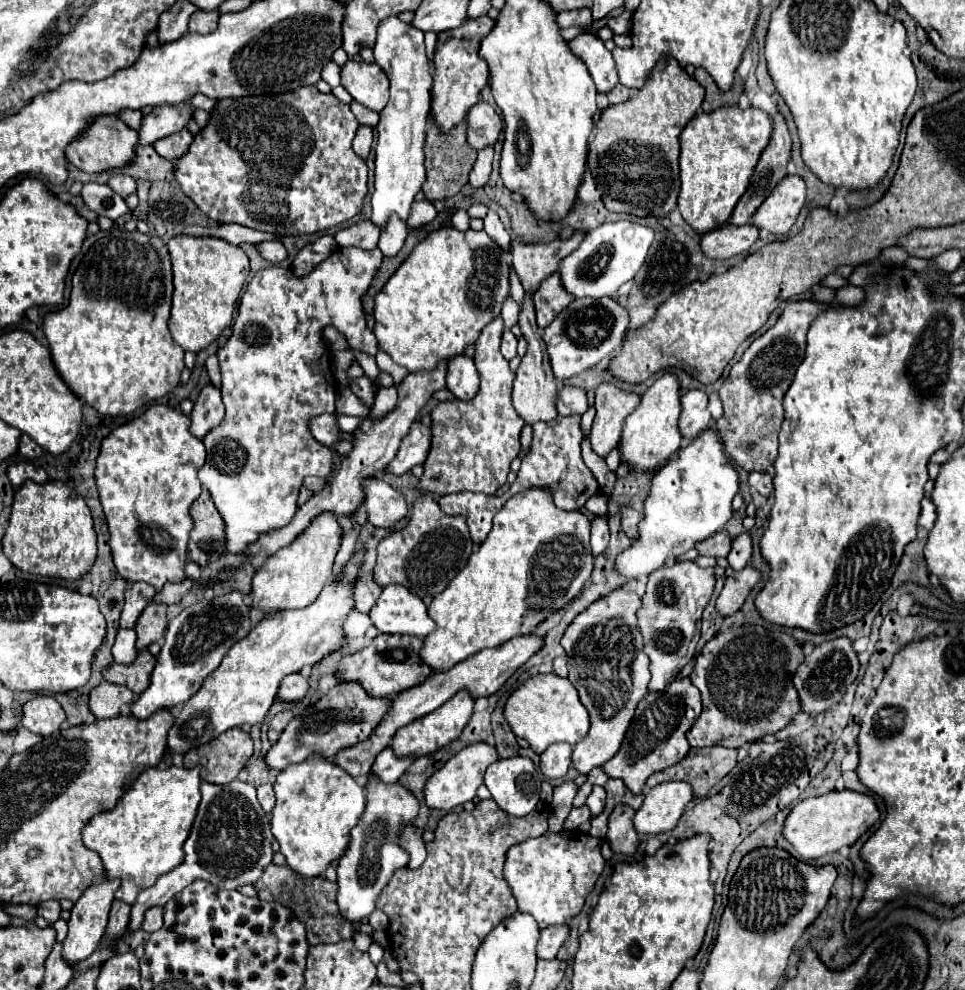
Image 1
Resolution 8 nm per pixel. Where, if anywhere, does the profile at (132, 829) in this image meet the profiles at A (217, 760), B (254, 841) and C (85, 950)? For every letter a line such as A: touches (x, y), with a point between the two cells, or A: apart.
A: touches (195, 766)
B: touches (183, 847)
C: touches (118, 887)

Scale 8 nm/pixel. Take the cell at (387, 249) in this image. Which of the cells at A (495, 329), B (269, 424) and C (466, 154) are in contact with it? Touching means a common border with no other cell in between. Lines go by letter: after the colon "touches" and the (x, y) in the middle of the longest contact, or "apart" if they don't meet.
A: apart
B: touches (380, 252)
C: apart

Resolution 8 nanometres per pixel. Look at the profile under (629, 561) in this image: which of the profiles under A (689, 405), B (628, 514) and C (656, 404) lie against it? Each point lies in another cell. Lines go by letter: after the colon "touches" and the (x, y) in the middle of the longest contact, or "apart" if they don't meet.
A: touches (697, 434)
B: touches (638, 525)
C: touches (669, 458)

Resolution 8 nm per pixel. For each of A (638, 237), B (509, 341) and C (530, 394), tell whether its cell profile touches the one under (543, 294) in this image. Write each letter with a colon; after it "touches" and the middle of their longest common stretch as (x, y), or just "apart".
A: touches (562, 286)
B: apart
C: touches (535, 314)

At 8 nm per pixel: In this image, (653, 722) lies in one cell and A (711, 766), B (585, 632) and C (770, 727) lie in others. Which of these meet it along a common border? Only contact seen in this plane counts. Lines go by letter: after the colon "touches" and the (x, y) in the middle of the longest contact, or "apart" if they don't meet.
A: touches (666, 769)
B: touches (626, 730)
C: touches (700, 711)

